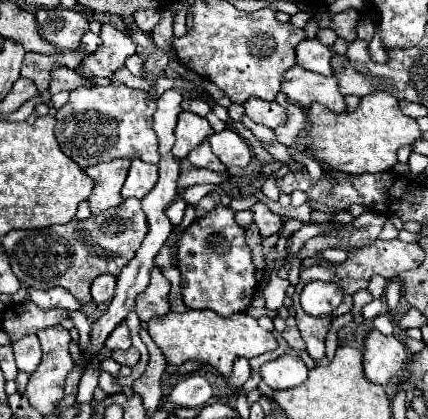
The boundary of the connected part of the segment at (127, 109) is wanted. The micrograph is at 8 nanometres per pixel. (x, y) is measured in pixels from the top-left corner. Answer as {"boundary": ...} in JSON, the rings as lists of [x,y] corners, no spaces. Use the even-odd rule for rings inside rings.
{"boundary":[[[110,83],[108,87],[80,87],[70,91],[70,101],[56,113],[56,139],[66,157],[76,161],[82,169],[112,161],[120,157],[138,157],[146,163],[158,165],[158,137],[152,129],[152,115],[156,101],[146,91],[130,89],[122,83]]]}

